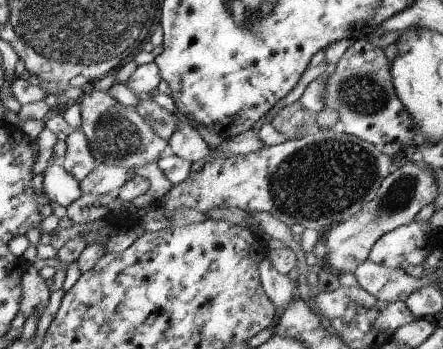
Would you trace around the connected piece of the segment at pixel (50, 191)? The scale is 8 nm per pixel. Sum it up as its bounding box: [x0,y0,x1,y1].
[43,162,81,208]

